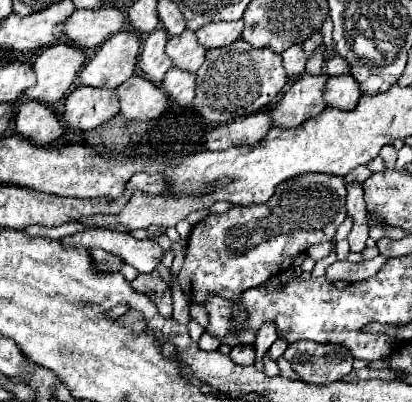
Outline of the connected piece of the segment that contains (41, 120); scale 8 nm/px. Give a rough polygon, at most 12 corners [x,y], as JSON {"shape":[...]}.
{"shape":[[26,101],[16,131],[36,145],[64,133],[54,107]]}

